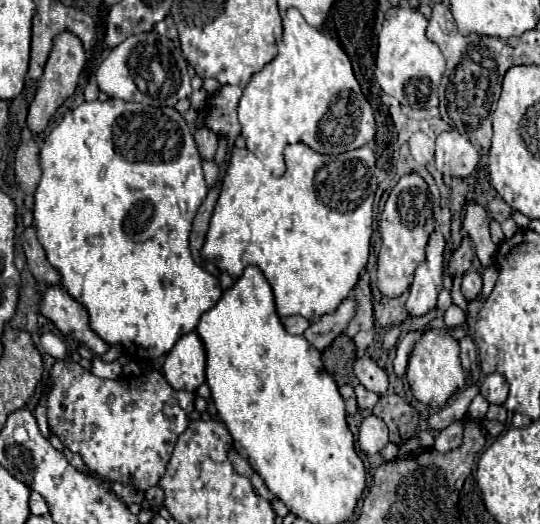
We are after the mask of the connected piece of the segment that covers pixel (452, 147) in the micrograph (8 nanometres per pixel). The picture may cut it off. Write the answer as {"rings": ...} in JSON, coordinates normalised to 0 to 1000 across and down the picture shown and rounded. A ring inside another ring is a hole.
{"rings":[[[844,246],[815,254],[807,265],[807,323],[837,338],[867,338],[889,307],[881,281]]]}

